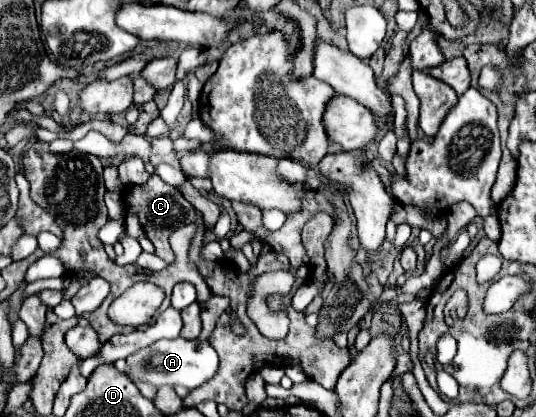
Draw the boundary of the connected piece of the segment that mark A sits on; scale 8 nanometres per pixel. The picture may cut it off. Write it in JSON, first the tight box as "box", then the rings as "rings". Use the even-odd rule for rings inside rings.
{"box":[126,337,218,389],"rings":[[[176,337],[176,339],[160,339],[152,345],[148,345],[146,349],[140,349],[136,353],[132,353],[130,357],[126,357],[128,363],[128,379],[142,381],[142,383],[150,383],[152,387],[160,387],[160,385],[182,385],[186,389],[196,389],[200,387],[204,381],[208,381],[216,369],[218,369],[218,355],[212,349],[212,345],[208,341],[188,341],[184,337]]]}

